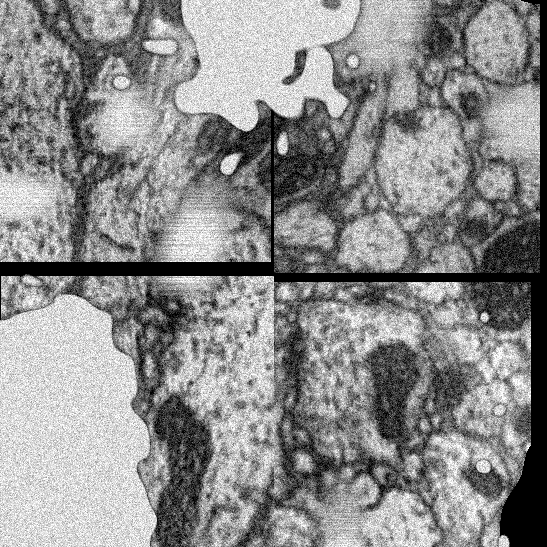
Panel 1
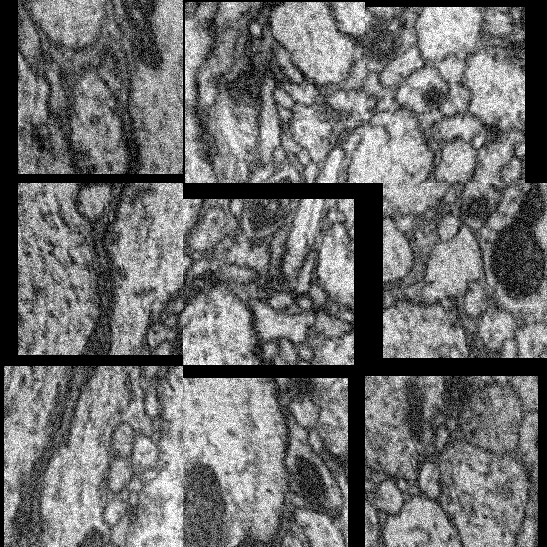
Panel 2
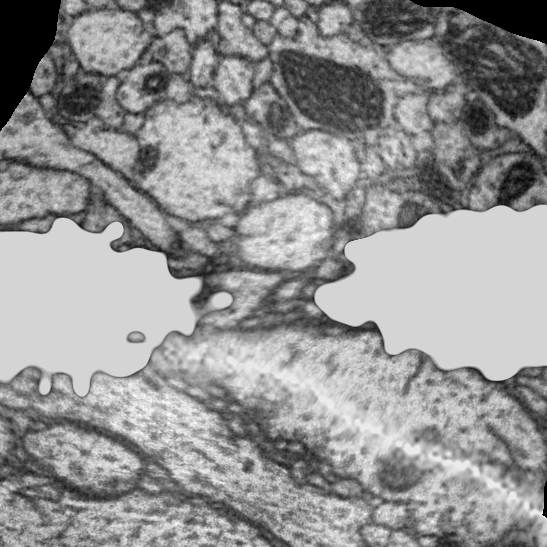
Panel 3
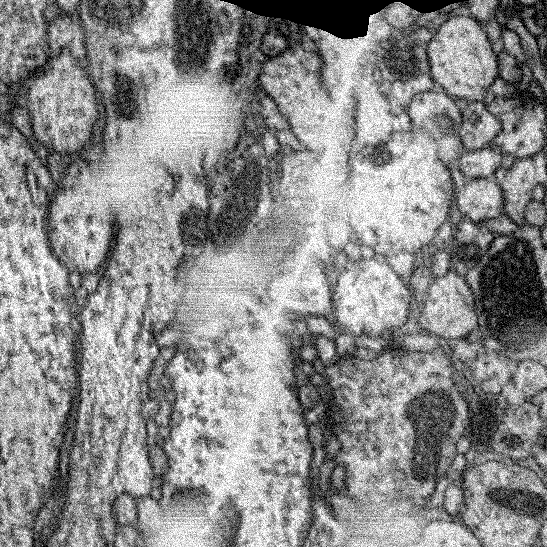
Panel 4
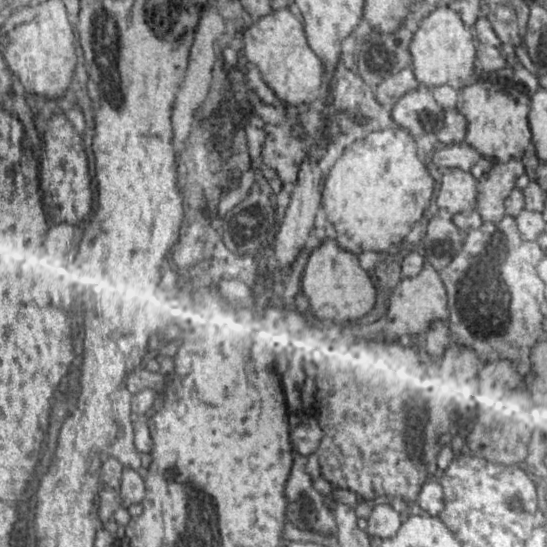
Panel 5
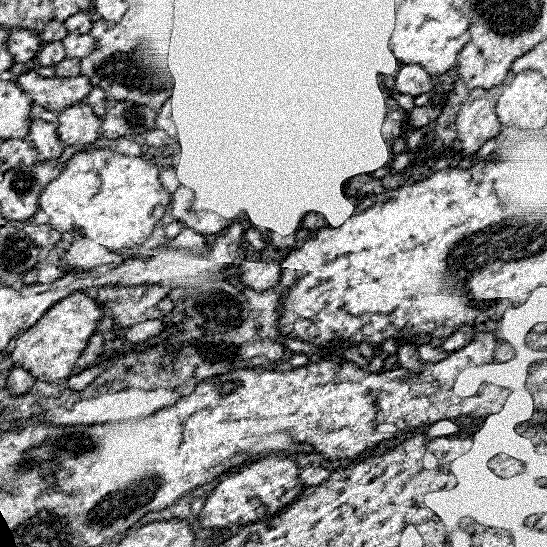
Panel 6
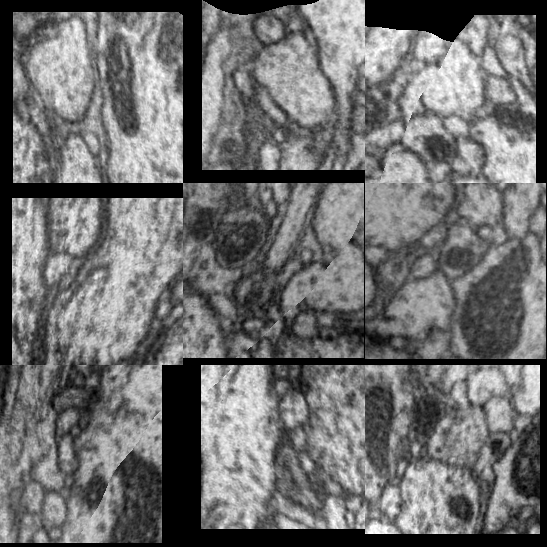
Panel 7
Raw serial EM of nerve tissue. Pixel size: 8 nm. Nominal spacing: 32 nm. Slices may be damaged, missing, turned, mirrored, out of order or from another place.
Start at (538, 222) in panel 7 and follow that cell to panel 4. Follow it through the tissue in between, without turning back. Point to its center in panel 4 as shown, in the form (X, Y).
(536, 214)

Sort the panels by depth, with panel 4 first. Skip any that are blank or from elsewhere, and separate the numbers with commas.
4, 3, 1, 6, 7, 5, 2

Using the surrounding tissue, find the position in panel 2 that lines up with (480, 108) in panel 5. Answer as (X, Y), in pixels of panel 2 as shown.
(487, 77)

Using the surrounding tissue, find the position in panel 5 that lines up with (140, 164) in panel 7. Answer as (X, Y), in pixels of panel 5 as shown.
(126, 133)

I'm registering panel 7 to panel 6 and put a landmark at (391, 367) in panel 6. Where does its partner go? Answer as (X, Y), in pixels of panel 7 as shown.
(72, 376)

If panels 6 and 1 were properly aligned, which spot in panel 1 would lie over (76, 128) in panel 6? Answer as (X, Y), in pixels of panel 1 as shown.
(493, 178)

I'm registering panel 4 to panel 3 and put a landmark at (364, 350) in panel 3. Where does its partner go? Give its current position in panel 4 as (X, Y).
(279, 410)

